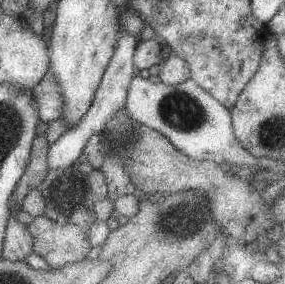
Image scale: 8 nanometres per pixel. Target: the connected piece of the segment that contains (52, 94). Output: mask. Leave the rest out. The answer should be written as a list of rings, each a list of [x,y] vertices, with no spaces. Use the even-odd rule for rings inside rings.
[[[50,70],[30,92],[38,121],[48,123],[59,118],[61,97]]]

